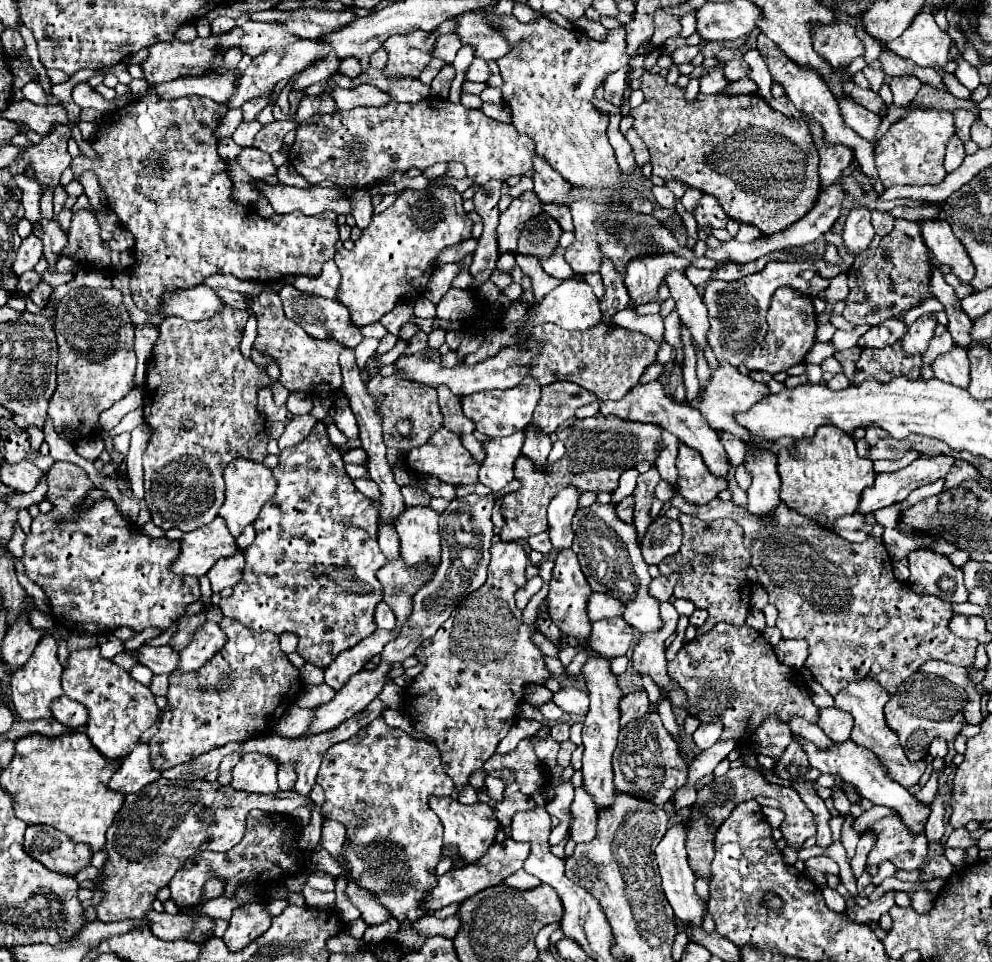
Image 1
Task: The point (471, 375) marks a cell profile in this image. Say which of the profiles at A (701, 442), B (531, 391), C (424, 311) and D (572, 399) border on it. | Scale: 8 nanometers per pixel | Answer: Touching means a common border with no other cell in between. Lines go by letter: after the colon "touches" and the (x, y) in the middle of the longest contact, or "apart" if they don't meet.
A: touches (622, 397)
B: touches (506, 388)
C: apart
D: touches (576, 384)

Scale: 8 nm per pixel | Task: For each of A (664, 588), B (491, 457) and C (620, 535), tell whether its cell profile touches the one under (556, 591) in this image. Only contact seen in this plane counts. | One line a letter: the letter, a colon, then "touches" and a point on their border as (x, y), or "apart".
A: apart
B: apart
C: touches (581, 570)

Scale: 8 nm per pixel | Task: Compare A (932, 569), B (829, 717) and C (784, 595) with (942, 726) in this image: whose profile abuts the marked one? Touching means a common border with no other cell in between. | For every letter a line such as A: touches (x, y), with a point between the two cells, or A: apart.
A: apart
B: apart
C: touches (902, 683)

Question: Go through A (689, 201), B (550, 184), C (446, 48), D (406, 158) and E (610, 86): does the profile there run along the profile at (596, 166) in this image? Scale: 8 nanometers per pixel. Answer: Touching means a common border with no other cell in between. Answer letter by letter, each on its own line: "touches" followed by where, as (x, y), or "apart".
A: apart
B: touches (553, 168)
C: apart
D: touches (524, 134)
E: touches (612, 73)

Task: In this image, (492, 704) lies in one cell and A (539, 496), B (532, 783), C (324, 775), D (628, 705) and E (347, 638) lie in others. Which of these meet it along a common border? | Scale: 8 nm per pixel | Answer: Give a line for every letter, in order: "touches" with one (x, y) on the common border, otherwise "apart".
A: touches (509, 540)
B: touches (486, 760)
C: touches (442, 764)
D: apart
E: apart

